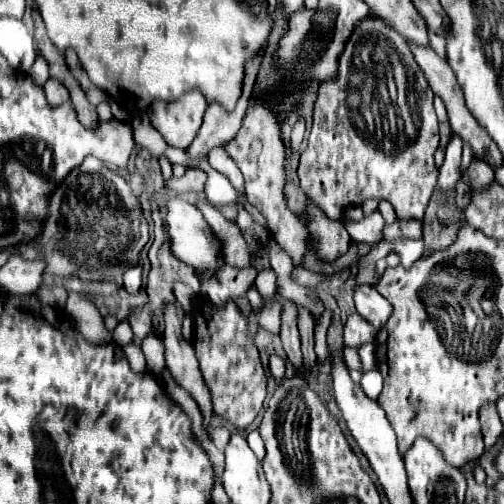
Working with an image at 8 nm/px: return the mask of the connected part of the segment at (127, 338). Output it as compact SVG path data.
M121 321L121 323L117 325L117 329L113 331L113 339L115 339L115 343L119 343L121 347L123 347L123 345L129 345L129 343L133 341L133 333L131 333L131 327L129 327L127 321Z

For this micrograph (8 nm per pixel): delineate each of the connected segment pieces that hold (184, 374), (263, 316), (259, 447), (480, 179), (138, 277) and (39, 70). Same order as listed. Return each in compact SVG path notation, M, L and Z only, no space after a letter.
M167 303L165 309L163 345L165 345L165 365L169 373L173 375L177 385L183 387L195 399L203 415L203 429L207 429L213 415L209 387L205 387L205 381L201 379L193 345L181 337L181 321L177 317L175 303Z
M272 300L267 302L266 305L257 312L257 322L259 326L268 329L271 333L279 334L282 310L283 304L280 301Z
M251 431L251 433L247 435L247 441L249 441L249 447L253 449L253 453L255 453L259 459L263 459L263 457L265 457L265 447L263 447L261 435L255 433L255 431Z
M473 159L465 171L465 181L467 179L469 179L471 191L481 191L481 189L487 189L495 181L495 173L489 163L481 159Z
M141 265L131 267L131 269L123 275L123 279L125 279L125 285L123 285L125 291L131 293L131 295L137 295L139 289L141 289L141 283L143 283L143 267L141 267Z
M37 57L37 61L29 69L29 77L33 81L37 81L39 87L43 87L43 83L49 79L49 65L47 65L47 61L43 57Z

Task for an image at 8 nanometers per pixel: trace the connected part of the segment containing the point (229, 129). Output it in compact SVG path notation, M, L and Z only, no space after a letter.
M265 47L245 63L245 77L243 77L243 89L241 89L241 97L237 101L237 107L233 111L225 111L219 103L211 103L205 111L205 119L203 125L199 129L197 139L193 141L193 145L187 149L187 153L191 157L201 157L205 159L207 151L211 147L221 147L225 143L229 143L229 139L233 139L241 127L241 121L245 117L245 109L249 103L249 97L253 93L253 85L255 85L255 77L263 59Z

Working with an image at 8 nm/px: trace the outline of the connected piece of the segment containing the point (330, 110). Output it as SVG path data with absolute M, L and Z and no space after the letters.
M333 79L331 83L323 83L319 87L319 95L315 101L313 108L313 125L311 135L309 135L309 143L305 153L299 159L299 169L297 175L301 179L301 189L307 193L309 199L313 199L329 219L339 221L341 219L341 211L347 205L361 205L367 199L385 199L393 205L397 219L423 219L425 209L429 205L429 199L435 191L437 185L437 165L433 161L433 155L439 147L439 127L437 127L437 119L435 119L435 111L433 111L433 103L423 107L423 101L419 105L419 133L417 137L397 153L397 157L389 157L387 153L383 153L381 149L373 147L371 143L367 143L361 133L355 133L353 121L349 119L349 103L347 103L349 91L339 91L337 79Z

